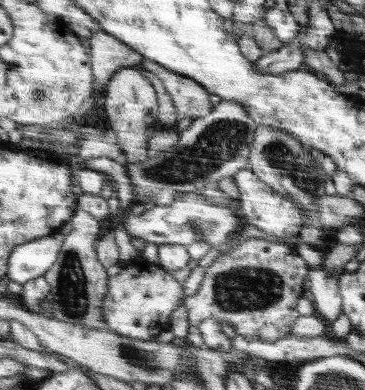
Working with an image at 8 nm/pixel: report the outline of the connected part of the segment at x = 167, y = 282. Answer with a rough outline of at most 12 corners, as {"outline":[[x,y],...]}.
{"outline":[[144,259],[108,277],[107,329],[154,340],[183,288]]}

